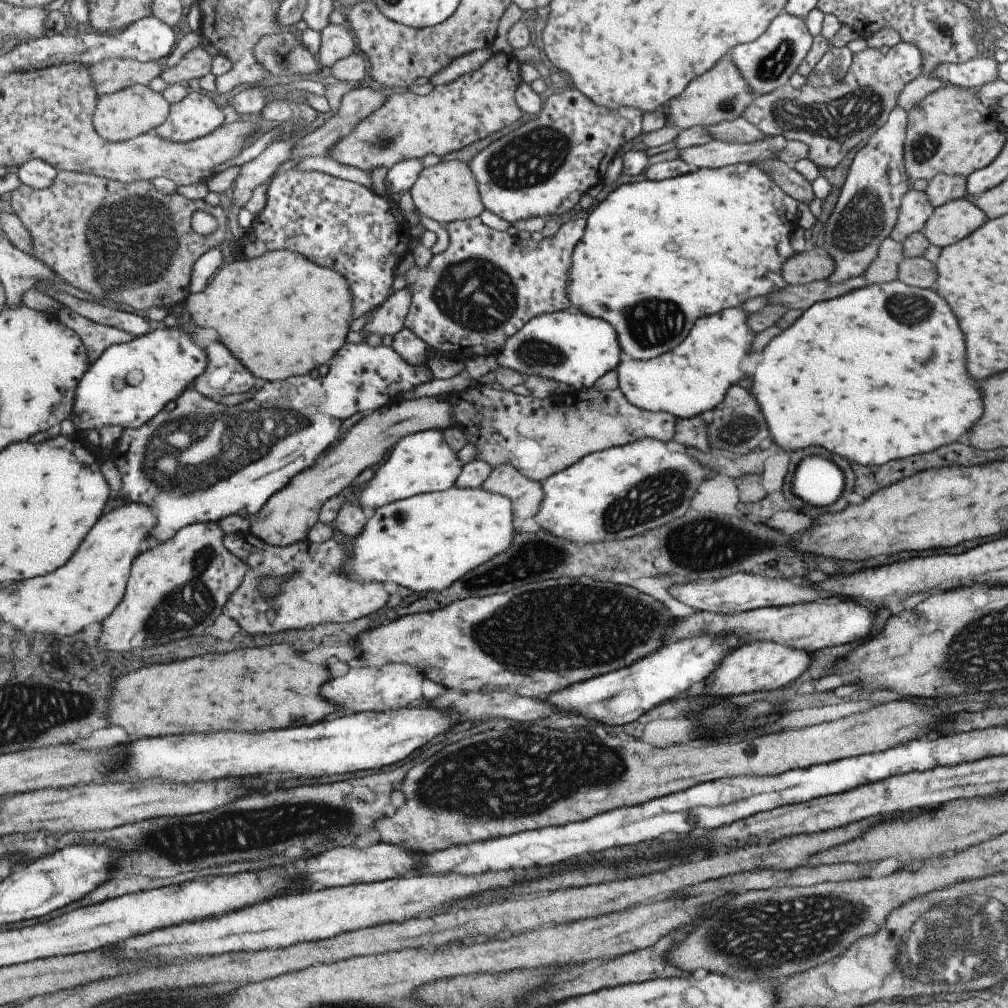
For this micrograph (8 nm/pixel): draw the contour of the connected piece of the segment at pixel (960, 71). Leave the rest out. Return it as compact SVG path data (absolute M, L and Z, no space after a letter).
M979 56L958 65L942 64L925 75L939 77L939 80L951 85L974 88L998 78L998 63L995 59Z

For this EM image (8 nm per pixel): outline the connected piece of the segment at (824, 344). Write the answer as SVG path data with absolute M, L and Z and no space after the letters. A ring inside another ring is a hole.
M897 279L888 283L867 285L806 308L792 325L782 330L777 338L773 338L763 348L761 364L755 368L755 376L753 376L753 396L757 398L757 404L765 416L765 424L769 428L768 432L772 436L773 442L783 450L789 449L791 452L791 450L801 450L807 446L821 446L833 454L839 454L841 458L853 460L863 466L879 466L879 464L885 464L895 458L929 452L943 444L955 442L983 414L979 388L973 386L973 380L965 370L963 334L957 326L957 320L955 320L949 304L935 291L907 286ZM885 326L889 326L891 332L897 332L897 336L885 334Z

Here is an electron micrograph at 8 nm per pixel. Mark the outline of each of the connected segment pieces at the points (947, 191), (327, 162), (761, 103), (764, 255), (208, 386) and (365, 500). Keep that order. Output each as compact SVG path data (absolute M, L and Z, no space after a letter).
M935 175L928 180L925 194L928 201L938 207L955 199L967 198L966 177L959 175Z
M307 156L302 161L299 161L294 167L298 170L315 170L323 172L330 176L349 180L374 190L371 186L371 173L362 171L355 166L341 163L334 158L331 158L331 156Z
M899 41L893 47L888 48L885 55L881 54L879 48L866 47L852 54L852 61L847 72L839 82L828 87L804 85L800 88L793 88L789 83L785 83L770 93L753 98L744 110L743 118L766 137L781 135L786 141L803 142L809 150L807 159L814 162L816 166L833 167L851 148L863 144L875 130L883 126L887 115L896 106L897 95L901 89L910 80L921 74L923 74L921 55L918 48L912 44Z
M617 155L607 165L602 186L608 186L608 188L613 186L613 189L609 189L606 197L595 205L595 208L586 218L584 234L572 251L572 264L568 273L566 295L572 304L572 310L603 319L615 329L622 353L637 360L655 358L675 348L687 336L697 318L711 316L723 309L739 307L749 298L757 298L762 294L768 295L788 285L782 277L782 266L787 259L795 254L789 245L789 237L798 227L797 202L787 196L757 163L735 163L719 168L701 167L687 174L660 181L645 179L639 180L639 182L619 182L621 167L622 157Z
M214 341L205 348L208 367L192 388L210 399L219 399L225 394L245 394L255 388L257 378L223 341Z
M429 429L402 438L390 452L389 459L373 474L361 492L359 501L367 508L381 508L415 495L446 491L453 488L464 469L457 452L445 440L443 431Z

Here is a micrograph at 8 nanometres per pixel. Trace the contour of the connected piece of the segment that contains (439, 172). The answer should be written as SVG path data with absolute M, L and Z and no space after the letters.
M456 159L424 168L411 190L411 198L419 212L441 225L477 218L486 209L478 178L470 164Z

